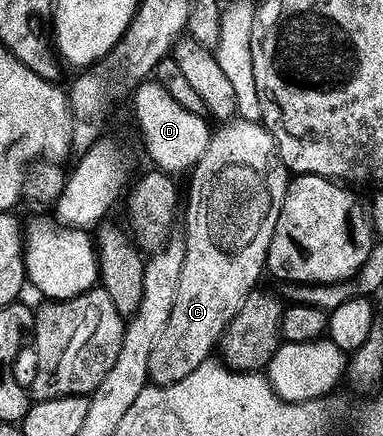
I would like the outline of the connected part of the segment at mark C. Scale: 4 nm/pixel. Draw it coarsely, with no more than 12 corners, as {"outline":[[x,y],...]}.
{"outline":[[260,121],[211,133],[150,383],[212,355],[267,268],[289,173]]}

